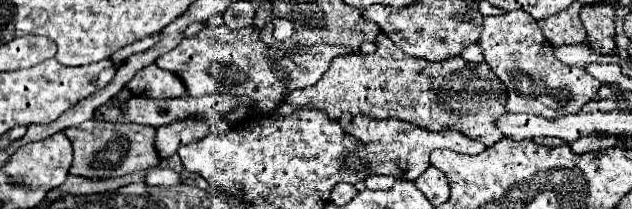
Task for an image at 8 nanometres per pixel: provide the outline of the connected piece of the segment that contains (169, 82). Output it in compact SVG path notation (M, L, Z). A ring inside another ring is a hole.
M156 63L140 69L128 87L134 89L134 95L152 99L174 99L186 93L184 81L176 73L160 69Z

